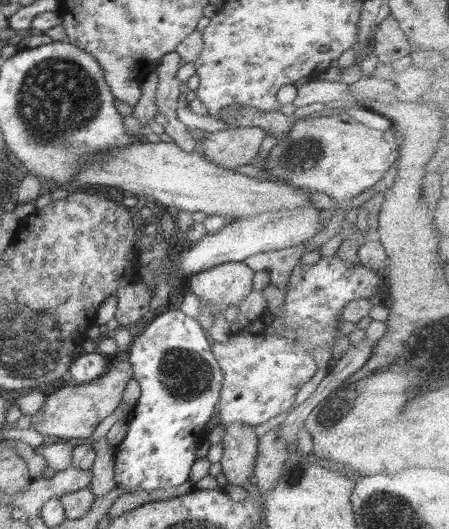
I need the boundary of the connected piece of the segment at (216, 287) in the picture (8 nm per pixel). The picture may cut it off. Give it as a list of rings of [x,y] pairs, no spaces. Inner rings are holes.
[[[226,263],[186,279],[189,292],[197,296],[203,312],[196,319],[205,330],[213,327],[213,311],[239,307],[253,293],[254,271],[244,263]],[[207,303],[211,306],[207,306]]]

